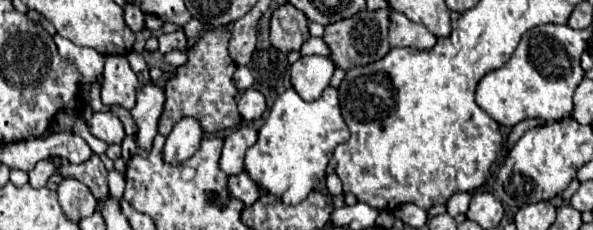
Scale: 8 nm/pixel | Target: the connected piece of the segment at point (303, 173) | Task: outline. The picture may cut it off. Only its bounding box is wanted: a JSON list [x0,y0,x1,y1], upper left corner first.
[246,86,350,204]

